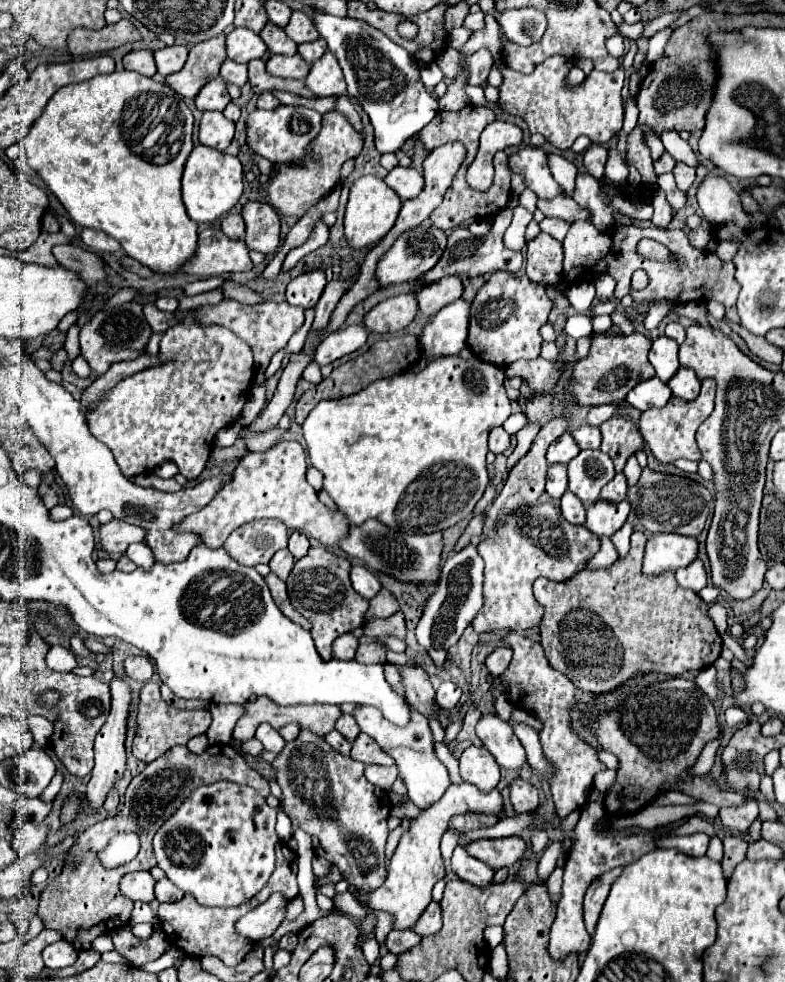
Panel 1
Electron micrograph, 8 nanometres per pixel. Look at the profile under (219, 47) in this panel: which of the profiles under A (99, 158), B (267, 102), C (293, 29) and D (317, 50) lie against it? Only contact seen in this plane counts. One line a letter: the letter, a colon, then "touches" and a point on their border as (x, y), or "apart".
A: touches (174, 91)
B: apart
C: apart
D: apart

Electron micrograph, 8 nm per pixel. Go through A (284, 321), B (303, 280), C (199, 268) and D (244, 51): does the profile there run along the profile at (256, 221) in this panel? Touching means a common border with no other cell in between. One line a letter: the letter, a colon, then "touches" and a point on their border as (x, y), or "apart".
A: apart
B: apart
C: touches (245, 244)
D: apart

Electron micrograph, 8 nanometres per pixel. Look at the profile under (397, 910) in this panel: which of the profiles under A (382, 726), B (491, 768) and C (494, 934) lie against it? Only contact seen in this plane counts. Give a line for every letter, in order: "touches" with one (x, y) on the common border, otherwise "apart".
A: touches (437, 800)
B: touches (478, 787)
C: apart

